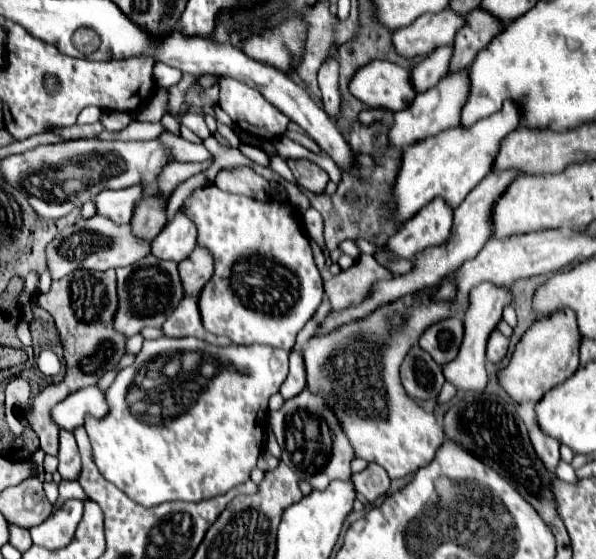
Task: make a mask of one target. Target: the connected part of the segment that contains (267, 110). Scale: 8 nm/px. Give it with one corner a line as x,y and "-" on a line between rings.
219,77
219,105
241,131
259,139
283,135
289,123
289,117
265,101
257,89
233,79

